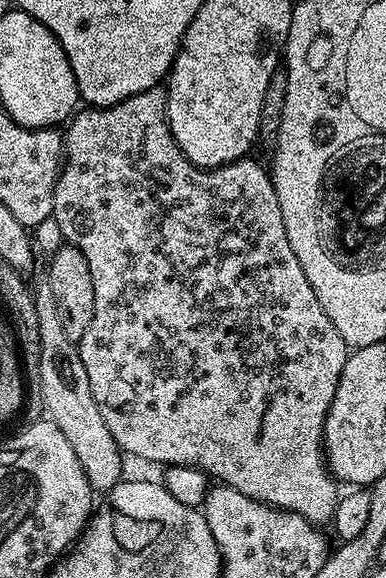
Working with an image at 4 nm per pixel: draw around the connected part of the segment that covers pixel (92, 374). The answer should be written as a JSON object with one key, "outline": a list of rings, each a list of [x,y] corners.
{"outline":[[[160,86],[150,90],[142,90],[142,94],[134,94],[109,108],[88,106],[83,110],[77,111],[67,121],[66,129],[68,128],[68,132],[63,133],[64,163],[60,170],[60,177],[56,179],[56,185],[54,186],[51,219],[58,222],[65,241],[78,250],[82,250],[82,255],[85,256],[87,264],[90,265],[90,278],[94,278],[94,318],[90,321],[90,330],[86,330],[86,334],[82,334],[82,338],[78,341],[78,347],[82,358],[82,366],[86,366],[86,378],[90,378],[90,394],[94,394],[94,402],[98,402],[98,410],[102,410],[102,418],[106,422],[110,434],[114,434],[114,442],[118,442],[121,453],[127,454],[129,457],[131,457],[130,455],[137,456],[140,460],[149,460],[152,464],[160,464],[159,466],[177,464],[178,466],[200,468],[203,472],[207,472],[209,477],[216,479],[217,476],[220,479],[217,481],[221,485],[238,490],[250,498],[262,501],[264,504],[271,504],[274,508],[282,508],[286,512],[298,514],[310,521],[313,526],[327,525],[331,521],[332,515],[336,513],[336,503],[340,500],[342,492],[341,489],[336,489],[338,481],[328,471],[326,463],[324,419],[334,402],[334,394],[338,390],[340,375],[348,361],[350,349],[348,343],[342,338],[342,334],[338,334],[338,330],[334,330],[334,322],[330,322],[330,318],[326,318],[326,310],[322,310],[310,282],[306,282],[306,274],[302,274],[302,266],[298,266],[298,258],[294,258],[294,250],[290,250],[290,238],[286,238],[286,222],[282,222],[282,206],[278,206],[278,194],[272,185],[269,169],[265,165],[263,168],[258,161],[252,160],[253,158],[235,160],[229,164],[223,164],[221,168],[199,168],[190,163],[186,154],[182,154],[178,142],[174,142],[172,137],[172,131],[168,125],[168,93]]]}

